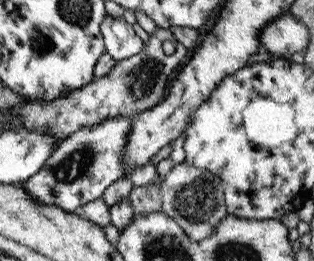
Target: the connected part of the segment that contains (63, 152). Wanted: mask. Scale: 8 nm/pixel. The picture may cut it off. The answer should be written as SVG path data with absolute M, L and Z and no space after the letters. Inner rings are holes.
M112 118L63 139L39 171L21 184L23 190L35 202L59 207L69 213L95 199L101 199L103 191L121 177L123 146L127 142L130 119Z

